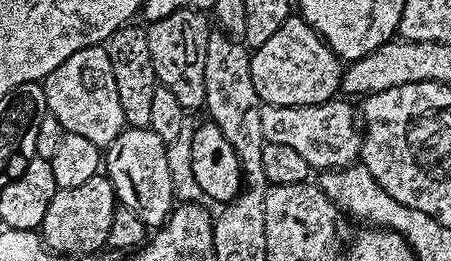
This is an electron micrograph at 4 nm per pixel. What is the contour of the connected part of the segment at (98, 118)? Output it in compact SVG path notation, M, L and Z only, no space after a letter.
M103 44L74 51L66 63L50 71L42 84L48 112L62 123L65 133L83 135L90 143L107 147L126 128L122 103L118 100L118 83L114 83L114 67L110 67L110 55Z

